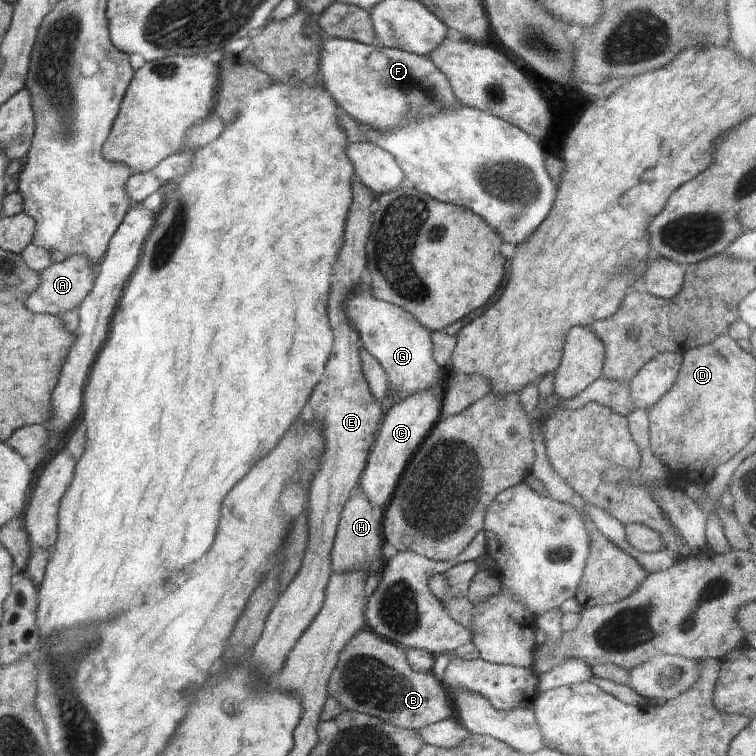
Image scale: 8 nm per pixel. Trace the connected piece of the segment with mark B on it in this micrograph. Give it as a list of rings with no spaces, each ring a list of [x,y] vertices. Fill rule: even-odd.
[[[360,629],[341,650],[338,664],[328,679],[327,694],[333,696],[344,709],[366,713],[411,731],[417,731],[423,726],[455,716],[452,698],[443,682],[440,682],[432,672],[413,671],[407,663],[405,651],[406,648],[379,637],[371,630]]]

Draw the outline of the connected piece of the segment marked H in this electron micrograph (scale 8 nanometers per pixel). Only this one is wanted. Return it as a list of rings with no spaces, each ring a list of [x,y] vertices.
[[[358,488],[353,491],[340,513],[338,528],[331,550],[331,567],[335,573],[380,572],[382,565],[380,542],[383,538],[382,517],[380,512]]]

